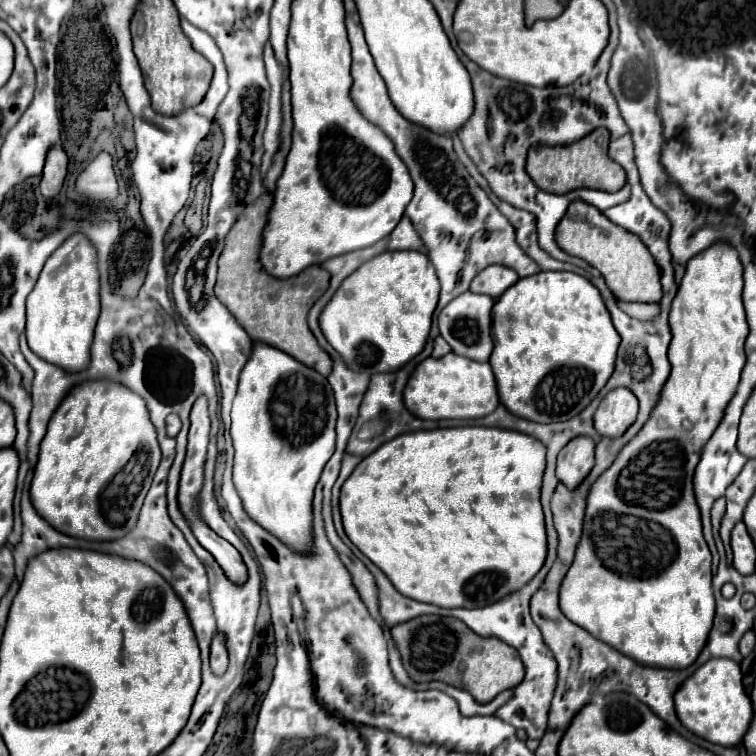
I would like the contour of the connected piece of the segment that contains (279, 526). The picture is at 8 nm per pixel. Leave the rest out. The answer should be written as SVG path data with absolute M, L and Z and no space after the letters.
M254 344L252 356L240 374L238 394L232 406L230 434L236 450L234 486L246 514L296 554L308 554L312 550L312 498L320 474L336 448L336 418L334 394L322 374L272 346Z

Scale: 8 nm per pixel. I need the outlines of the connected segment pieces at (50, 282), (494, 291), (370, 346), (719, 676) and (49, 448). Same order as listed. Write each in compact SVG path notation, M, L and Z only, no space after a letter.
M84 234L70 236L44 264L44 270L28 296L26 340L30 350L62 368L64 372L82 372L90 364L90 344L100 312L96 250Z
M492 264L484 268L470 284L470 290L476 294L488 294L492 298L502 296L514 282L518 280L518 274L510 270L508 266Z
M384 252L352 272L320 314L320 330L330 346L354 372L396 372L422 352L440 284L428 256L422 252Z
M728 658L708 660L684 682L684 686L680 686L674 700L680 722L694 734L726 748L738 748L744 744L746 730L754 718L754 708L750 696L744 690L742 672L736 662Z
M86 382L64 398L48 424L48 432L40 444L30 500L36 512L62 534L96 542L120 540L134 530L158 464L160 446L144 400L114 382Z

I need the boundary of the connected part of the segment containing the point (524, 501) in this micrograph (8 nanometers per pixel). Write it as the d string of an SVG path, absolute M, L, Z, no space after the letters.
M466 426L400 434L364 458L344 482L340 494L344 530L352 544L388 574L400 594L440 608L490 606L518 592L544 566L548 552L540 504L544 468L546 446L516 430Z

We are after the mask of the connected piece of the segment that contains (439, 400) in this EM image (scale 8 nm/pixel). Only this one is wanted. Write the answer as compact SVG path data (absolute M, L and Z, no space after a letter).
M454 352L442 358L426 358L412 372L408 386L404 388L404 404L412 414L424 420L440 418L482 418L492 414L498 400L496 380L488 364L462 358Z

